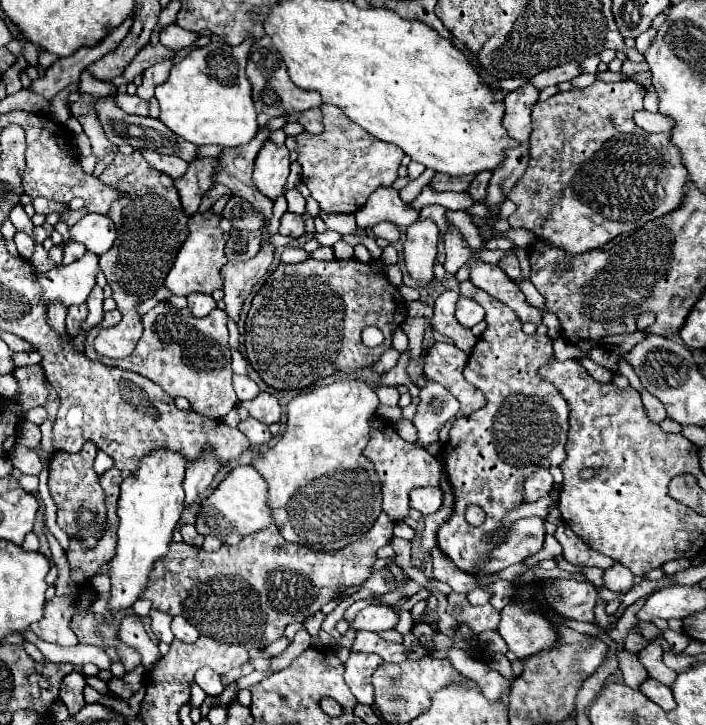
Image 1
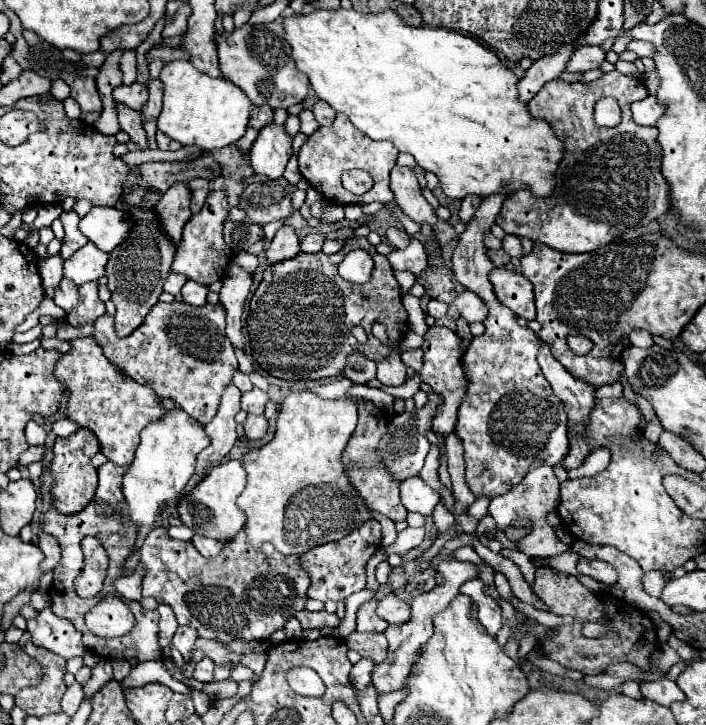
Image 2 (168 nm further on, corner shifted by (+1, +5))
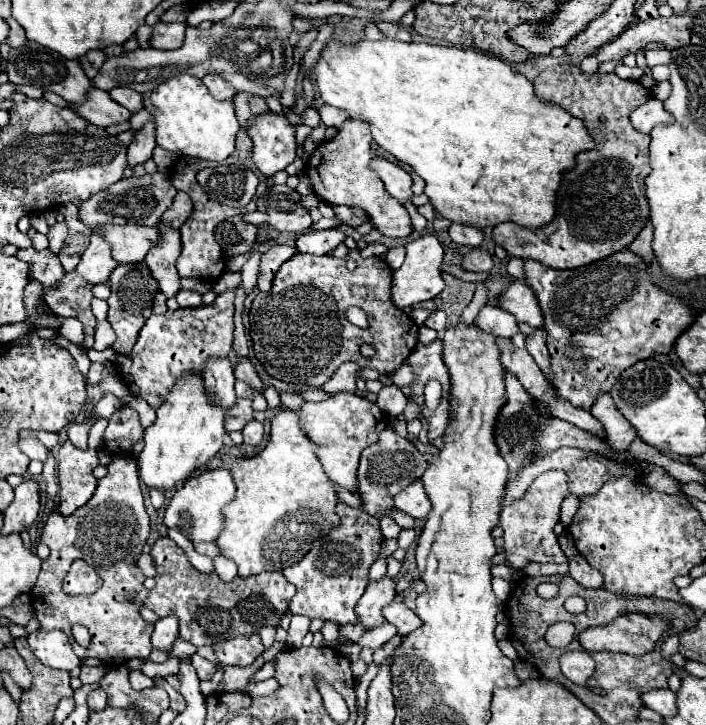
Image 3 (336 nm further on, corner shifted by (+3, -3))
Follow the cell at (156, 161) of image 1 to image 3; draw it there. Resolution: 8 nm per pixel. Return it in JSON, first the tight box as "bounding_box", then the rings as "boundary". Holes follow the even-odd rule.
{"bounding_box":[71,89,131,125],"boundary":[[[93,89],[87,93],[85,101],[81,105],[71,105],[71,109],[81,115],[83,119],[91,121],[93,125],[115,125],[115,123],[123,123],[123,121],[129,121],[131,119],[131,113],[115,103],[107,91],[101,91],[101,89]]]}

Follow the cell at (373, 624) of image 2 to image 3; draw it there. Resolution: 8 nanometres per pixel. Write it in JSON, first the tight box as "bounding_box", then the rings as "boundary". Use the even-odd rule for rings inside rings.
{"bounding_box":[355,575,397,629],"boundary":[[[389,575],[381,577],[379,581],[371,581],[371,583],[367,585],[363,597],[359,599],[357,607],[355,607],[355,611],[357,611],[359,619],[361,619],[359,623],[361,623],[365,629],[379,627],[379,625],[385,621],[381,609],[383,609],[385,605],[389,605],[395,595],[397,595],[397,593],[395,593],[395,581],[393,581]]]}

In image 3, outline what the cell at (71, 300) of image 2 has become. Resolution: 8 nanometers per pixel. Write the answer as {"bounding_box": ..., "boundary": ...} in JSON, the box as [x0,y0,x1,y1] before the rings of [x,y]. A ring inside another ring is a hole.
{"bounding_box":[15,247,65,289],"boundary":[[[33,247],[19,249],[15,253],[15,257],[29,265],[29,277],[37,279],[45,289],[49,289],[53,283],[57,283],[65,273],[57,255],[51,253],[49,249],[43,249],[43,251],[35,251]]]}

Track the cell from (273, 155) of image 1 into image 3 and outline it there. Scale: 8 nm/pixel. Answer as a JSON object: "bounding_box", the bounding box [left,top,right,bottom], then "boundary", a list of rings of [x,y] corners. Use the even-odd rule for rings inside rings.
{"bounding_box":[247,111,295,177],"boundary":[[[267,111],[249,121],[247,133],[255,143],[253,161],[265,177],[275,175],[295,161],[295,127],[285,115]]]}

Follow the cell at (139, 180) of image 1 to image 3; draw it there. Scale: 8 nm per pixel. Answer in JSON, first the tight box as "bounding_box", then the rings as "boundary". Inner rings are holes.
{"bounding_box":[107,265,157,355],"boundary":[[[119,265],[111,277],[109,277],[109,287],[111,287],[111,297],[107,299],[109,303],[109,323],[113,331],[117,333],[117,341],[113,343],[113,349],[121,355],[131,353],[137,335],[145,321],[151,317],[153,309],[153,295],[157,293],[157,281],[151,277],[147,265]]]}

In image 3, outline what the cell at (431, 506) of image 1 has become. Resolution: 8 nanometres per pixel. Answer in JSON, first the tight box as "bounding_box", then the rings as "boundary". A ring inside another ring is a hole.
{"bounding_box":[395,479,431,519],"boundary":[[[417,479],[413,483],[409,483],[401,493],[397,493],[395,499],[395,507],[409,513],[415,519],[425,519],[427,513],[431,511],[431,501],[425,495],[423,483]]]}

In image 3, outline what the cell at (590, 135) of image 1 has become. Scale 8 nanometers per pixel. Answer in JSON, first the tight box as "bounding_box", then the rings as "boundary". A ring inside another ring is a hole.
{"bounding_box":[493,65,651,269],"boundary":[[[563,65],[549,67],[539,73],[539,77],[533,81],[537,97],[543,97],[565,111],[569,111],[573,117],[579,117],[585,121],[587,131],[597,141],[593,151],[579,153],[577,157],[577,169],[565,173],[561,181],[561,189],[557,195],[557,215],[555,221],[549,223],[543,229],[523,229],[515,223],[499,223],[493,229],[493,241],[503,247],[511,257],[519,259],[535,259],[545,267],[551,269],[577,269],[583,265],[591,265],[595,261],[601,261],[617,251],[623,251],[643,229],[647,217],[649,217],[649,205],[645,197],[645,177],[649,175],[649,141],[651,137],[645,133],[639,133],[633,129],[629,121],[629,113],[651,99],[651,91],[645,89],[639,81],[625,81],[619,79],[615,73],[593,73],[585,75],[579,65],[569,65],[565,69]],[[599,117],[605,117],[607,121],[601,123]]]}

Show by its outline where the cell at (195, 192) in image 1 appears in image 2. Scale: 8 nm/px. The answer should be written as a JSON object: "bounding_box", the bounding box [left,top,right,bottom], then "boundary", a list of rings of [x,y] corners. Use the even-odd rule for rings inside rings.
{"bounding_box":[157,183,193,245],"boundary":[[[189,183],[171,185],[169,191],[157,203],[157,215],[161,219],[161,225],[177,245],[179,245],[179,239],[181,239],[183,225],[193,215],[191,209],[189,209],[189,203],[191,203]]]}

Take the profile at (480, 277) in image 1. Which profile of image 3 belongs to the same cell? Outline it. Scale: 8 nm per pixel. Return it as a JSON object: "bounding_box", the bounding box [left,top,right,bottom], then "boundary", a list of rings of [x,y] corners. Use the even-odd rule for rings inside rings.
{"bounding_box":[501,281,543,327],"boundary":[[[515,281],[507,287],[507,291],[501,295],[501,309],[513,313],[517,321],[523,321],[531,327],[543,325],[543,313],[537,305],[537,297],[529,285]]]}

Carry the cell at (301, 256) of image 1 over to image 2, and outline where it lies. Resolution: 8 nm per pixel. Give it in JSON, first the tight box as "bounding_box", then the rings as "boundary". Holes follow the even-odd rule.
{"bounding_box":[301,233,323,253],"boundary":[[[309,233],[305,239],[301,239],[301,253],[317,253],[321,251],[323,245],[323,235],[321,233]]]}

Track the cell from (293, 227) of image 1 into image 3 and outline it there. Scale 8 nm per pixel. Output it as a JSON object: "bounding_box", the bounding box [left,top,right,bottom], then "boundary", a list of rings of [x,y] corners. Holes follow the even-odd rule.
{"bounding_box":[257,245,295,293],"boundary":[[[273,245],[269,251],[265,251],[261,257],[261,265],[259,265],[257,291],[267,293],[273,285],[273,277],[279,271],[279,267],[293,255],[295,255],[295,247],[289,247],[289,245]]]}

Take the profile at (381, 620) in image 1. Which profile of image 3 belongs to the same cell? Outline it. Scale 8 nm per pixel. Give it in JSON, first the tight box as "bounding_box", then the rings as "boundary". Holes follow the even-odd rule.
{"bounding_box":[383,601,423,635],"boundary":[[[393,601],[387,607],[383,607],[383,617],[397,627],[399,635],[409,635],[411,631],[423,625],[423,621],[401,601]]]}

